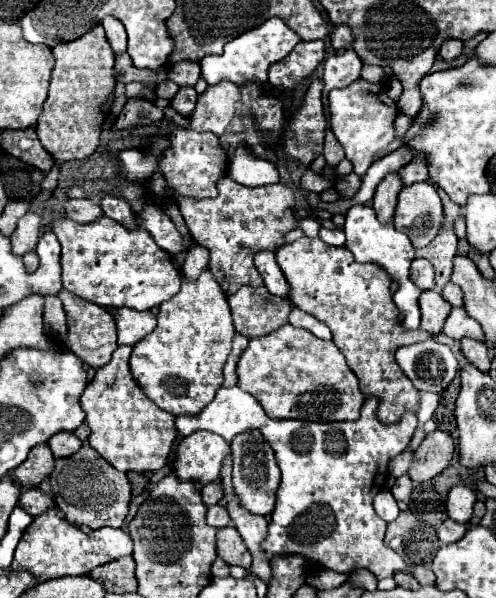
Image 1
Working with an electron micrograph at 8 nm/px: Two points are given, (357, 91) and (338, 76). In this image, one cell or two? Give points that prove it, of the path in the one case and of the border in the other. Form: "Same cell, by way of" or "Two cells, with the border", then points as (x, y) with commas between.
Two cells, with the border (328, 114), (328, 94), (330, 93), (330, 90), (346, 88), (346, 86), (349, 86), (350, 84), (352, 84), (352, 82), (359, 80), (361, 77)

